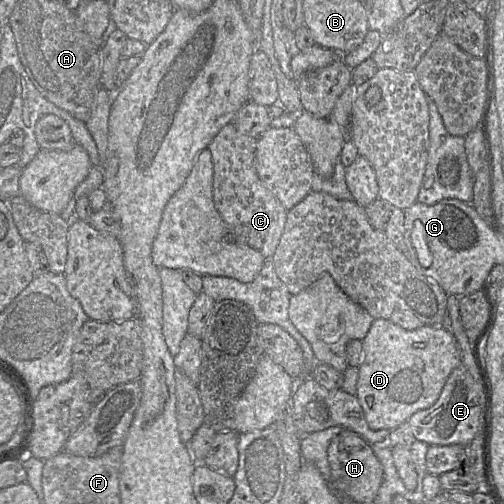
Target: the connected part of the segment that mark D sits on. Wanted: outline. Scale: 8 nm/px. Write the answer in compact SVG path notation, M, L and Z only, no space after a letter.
M374 319L362 340L363 359L359 366L356 396L363 409L368 426L372 430L394 430L417 411L428 409L440 397L451 372L461 365L461 355L453 335L442 326L423 325L408 330L390 319Z

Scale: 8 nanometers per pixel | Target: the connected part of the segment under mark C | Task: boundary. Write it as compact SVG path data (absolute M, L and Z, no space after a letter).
M229 123L210 142L208 149L213 162L213 200L233 238L258 250L266 259L272 259L284 230L288 210L257 174L257 138L241 133L234 123Z

